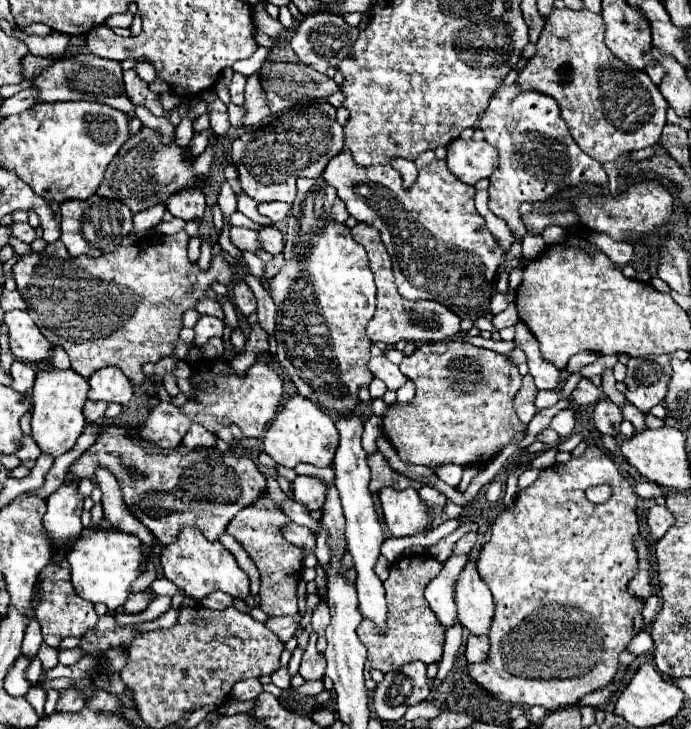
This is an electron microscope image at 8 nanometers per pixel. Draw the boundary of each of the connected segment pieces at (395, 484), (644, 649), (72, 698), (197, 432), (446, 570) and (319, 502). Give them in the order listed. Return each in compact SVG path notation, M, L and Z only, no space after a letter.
M381 452L369 454L367 464L371 468L371 482L369 482L369 490L371 492L379 492L383 486L391 486L391 488L397 488L397 490L403 490L403 488L421 488L423 486L421 482L409 480L403 474L391 470L391 466L387 464L387 460L383 458Z
M640 631L628 645L628 650L634 654L653 652L654 643L649 632Z
M61 690L57 700L57 712L79 712L83 710L85 696L79 690Z
M191 424L191 428L189 428L189 432L185 434L185 438L183 438L183 444L187 446L187 448L209 448L209 446L215 446L215 442L217 442L217 436L215 434L211 434L205 426L201 426L201 424Z
M451 556L443 564L443 570L439 572L439 576L435 576L425 588L425 598L433 614L439 618L445 632L453 628L455 624L459 624L457 608L453 600L453 594L455 594L453 588L455 588L455 578L465 564L467 564L467 556Z
M297 476L293 482L293 498L301 504L305 504L309 510L321 510L327 496L327 482L319 482L319 478L313 476Z

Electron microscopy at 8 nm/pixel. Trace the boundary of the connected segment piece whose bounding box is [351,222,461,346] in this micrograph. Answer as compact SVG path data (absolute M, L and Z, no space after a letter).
M359 222L351 234L355 236L355 240L359 244L365 246L367 254L369 254L369 266L375 274L375 284L377 284L377 312L375 316L369 320L367 324L367 336L373 342L385 342L387 346L397 344L399 340L409 340L409 342L443 342L443 340L451 340L455 338L455 334L461 332L459 324L459 316L455 312L451 312L447 306L435 302L435 300L417 300L417 302L409 302L405 298L399 296L397 286L395 286L395 278L393 278L393 268L391 268L391 258L381 242L381 234L379 230L375 230L369 224Z

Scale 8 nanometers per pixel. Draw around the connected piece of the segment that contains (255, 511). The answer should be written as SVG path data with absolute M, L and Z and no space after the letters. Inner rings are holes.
M263 494L257 502L245 506L243 510L239 510L239 514L227 524L227 534L231 534L243 548L245 552L251 556L251 560L257 564L259 574L261 574L261 610L267 612L269 616L295 616L297 610L297 580L301 578L301 548L289 544L283 534L281 534L281 526L287 526L291 520L287 518L287 514L277 508L277 504L269 498L269 494Z

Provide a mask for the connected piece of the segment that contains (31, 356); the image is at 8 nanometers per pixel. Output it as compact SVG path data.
M11 310L3 316L9 330L9 348L19 360L43 362L51 356L51 346L41 330L35 326L27 310Z

